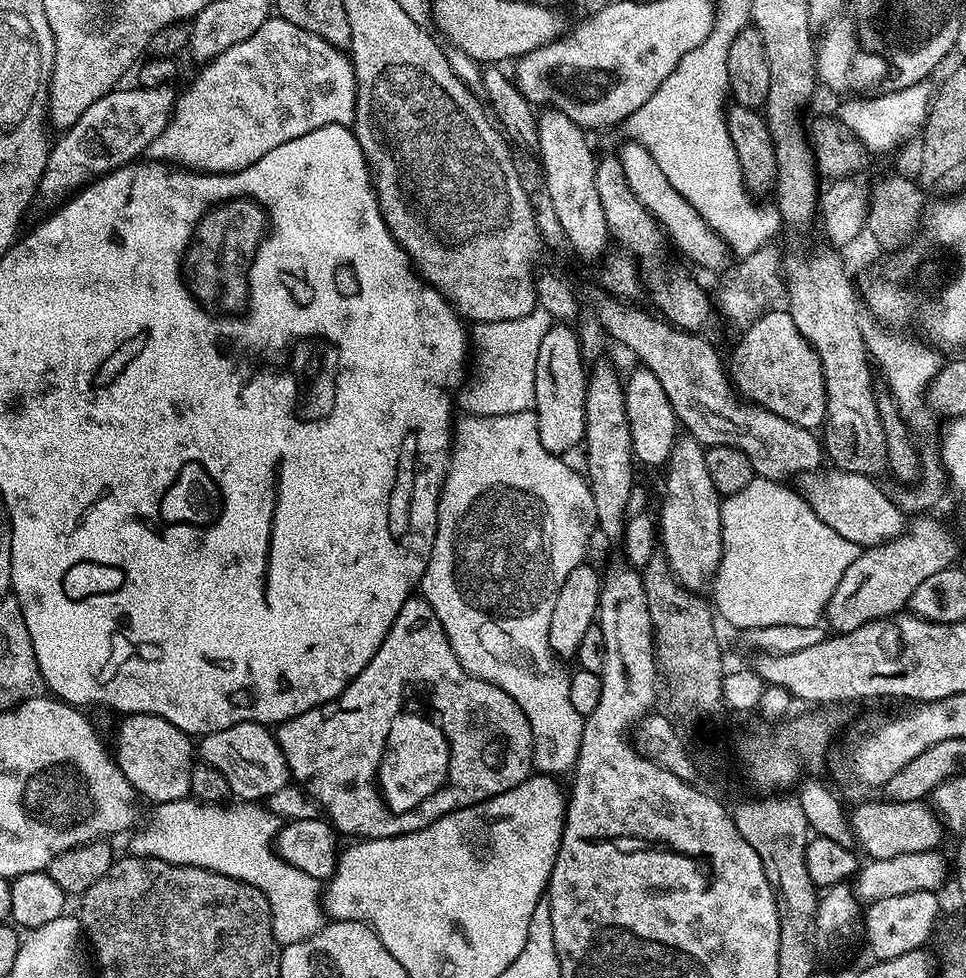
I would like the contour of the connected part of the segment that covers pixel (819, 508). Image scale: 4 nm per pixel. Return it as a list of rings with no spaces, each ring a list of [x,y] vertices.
[[[839,470],[824,471],[804,473],[799,479],[798,488],[814,514],[818,514],[818,518],[822,518],[830,530],[838,530],[842,538],[854,542],[860,550],[884,544],[905,531],[906,519],[901,505],[894,504],[876,485],[873,477]]]

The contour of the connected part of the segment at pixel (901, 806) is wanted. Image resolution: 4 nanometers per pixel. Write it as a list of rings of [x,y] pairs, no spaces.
[[[886,798],[860,805],[849,815],[855,843],[868,854],[869,859],[896,858],[901,854],[935,851],[942,838],[943,823],[931,805],[925,801],[894,803]]]

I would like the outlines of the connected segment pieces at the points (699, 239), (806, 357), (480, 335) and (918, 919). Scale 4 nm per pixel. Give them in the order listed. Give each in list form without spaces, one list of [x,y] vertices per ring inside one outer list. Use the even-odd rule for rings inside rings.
[[[627,143],[618,149],[618,155],[626,174],[626,182],[630,182],[630,190],[634,190],[638,202],[651,210],[652,217],[659,221],[671,243],[672,240],[676,243],[676,248],[682,255],[689,256],[694,263],[701,264],[704,268],[723,269],[729,263],[727,260],[730,260],[728,246],[723,238],[708,226],[702,214],[698,214],[698,210],[694,210],[694,206],[690,206],[690,202],[686,202],[686,198],[682,198],[678,190],[674,190],[674,186],[670,186],[670,178],[666,178],[666,174],[658,170],[658,162],[654,162],[654,158],[641,144]]]
[[[786,310],[767,312],[743,329],[741,336],[744,337],[737,342],[732,357],[727,357],[726,360],[726,371],[733,389],[747,403],[759,404],[761,408],[778,414],[778,418],[794,422],[794,426],[819,429],[826,414],[826,382],[822,378],[822,362],[810,342],[806,342],[806,338],[802,338],[802,334],[794,326],[794,318],[790,318]]]
[[[536,309],[526,318],[506,322],[475,323],[470,342],[478,352],[478,372],[455,395],[455,403],[463,413],[474,416],[513,416],[531,412],[536,407],[537,390],[534,372],[537,369],[538,349],[541,346],[542,314]]]
[[[918,890],[914,894],[894,894],[890,898],[882,898],[867,905],[864,912],[864,936],[866,944],[872,947],[873,957],[876,960],[898,958],[898,954],[910,954],[910,950],[918,950],[927,945],[932,936],[932,927],[940,916],[940,900],[936,892]]]

